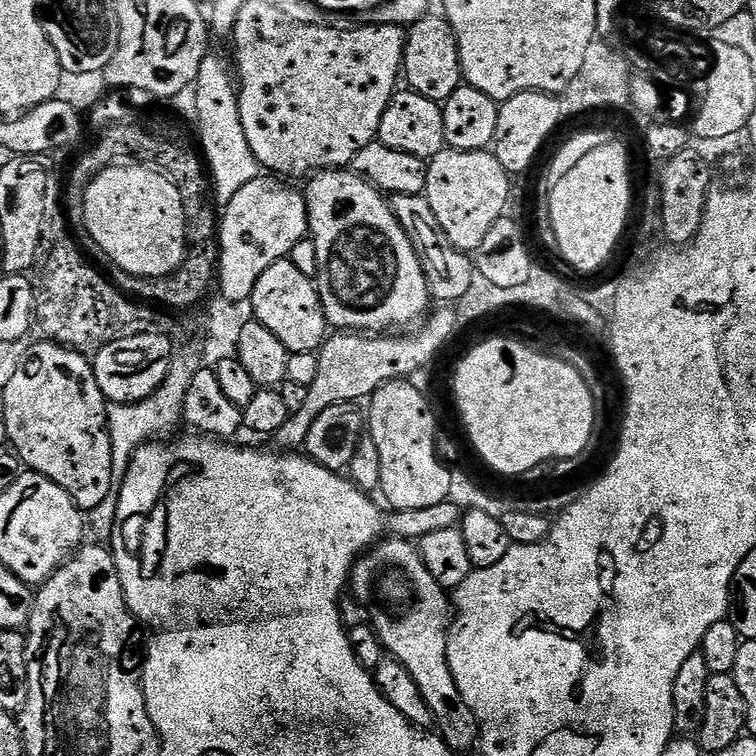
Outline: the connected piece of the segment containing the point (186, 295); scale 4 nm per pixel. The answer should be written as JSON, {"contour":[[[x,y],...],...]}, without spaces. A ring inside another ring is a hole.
{"contour":[[[192,230],[188,233],[188,249],[184,255],[182,266],[172,275],[163,276],[157,280],[147,280],[145,276],[135,276],[115,266],[109,267],[110,270],[107,269],[106,275],[112,281],[112,285],[129,298],[135,298],[140,302],[151,302],[164,310],[192,310],[202,305],[200,303],[207,298],[211,288],[213,291],[219,267],[219,235],[215,231],[196,232],[196,230]]]}

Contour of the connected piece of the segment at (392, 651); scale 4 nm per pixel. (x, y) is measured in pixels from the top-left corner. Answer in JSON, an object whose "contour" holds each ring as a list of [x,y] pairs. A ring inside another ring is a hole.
{"contour":[[[381,539],[357,560],[350,577],[351,595],[368,611],[368,620],[372,629],[378,634],[385,653],[391,659],[402,662],[402,666],[410,670],[410,678],[418,682],[418,690],[422,698],[426,698],[426,706],[430,706],[435,727],[440,737],[446,742],[446,746],[450,746],[456,754],[468,752],[471,748],[477,747],[480,738],[480,723],[474,710],[466,706],[466,698],[462,698],[458,690],[458,682],[454,682],[454,674],[450,674],[448,633],[454,619],[453,601],[446,589],[434,578],[434,574],[426,570],[426,562],[422,558],[420,549],[411,539],[388,539]]]}

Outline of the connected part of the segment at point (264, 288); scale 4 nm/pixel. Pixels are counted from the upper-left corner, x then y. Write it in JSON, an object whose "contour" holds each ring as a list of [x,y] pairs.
{"contour":[[[291,259],[277,260],[258,282],[252,291],[250,307],[255,323],[266,326],[282,346],[286,346],[289,354],[293,352],[319,353],[330,332],[330,325],[326,314],[322,310],[320,295],[316,289],[313,277],[302,274],[298,266],[292,264]]]}

